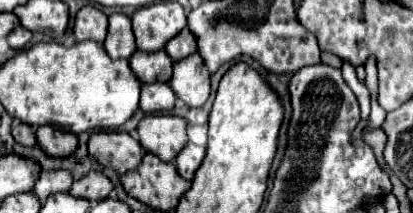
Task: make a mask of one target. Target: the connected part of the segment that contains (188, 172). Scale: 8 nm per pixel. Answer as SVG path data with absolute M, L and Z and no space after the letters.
M187 144L175 158L177 164L177 172L185 178L185 180L193 180L195 170L201 166L205 158L205 148L195 146L195 144Z

